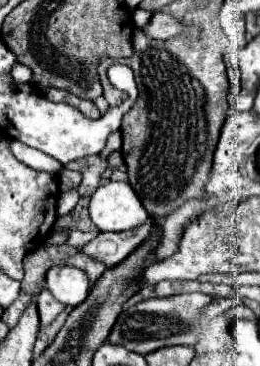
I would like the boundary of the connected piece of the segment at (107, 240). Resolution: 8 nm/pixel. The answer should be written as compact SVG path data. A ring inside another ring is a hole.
M149 219L139 229L129 229L125 233L99 233L95 239L91 239L81 253L101 261L107 267L115 267L121 263L137 245L141 245L153 229L153 221Z

